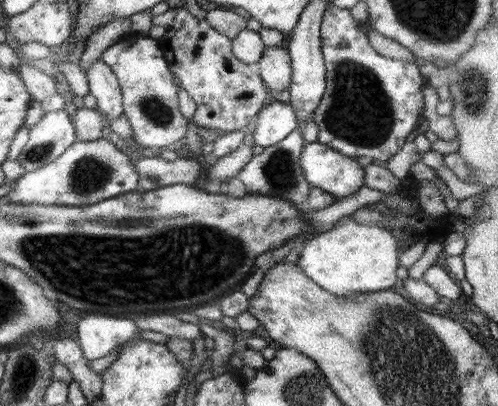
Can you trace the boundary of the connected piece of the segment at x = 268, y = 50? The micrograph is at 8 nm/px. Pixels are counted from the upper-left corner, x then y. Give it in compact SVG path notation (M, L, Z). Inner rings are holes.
M266 46L254 68L268 89L269 99L267 102L273 100L271 96L274 93L287 89L290 85L289 55L284 46Z

